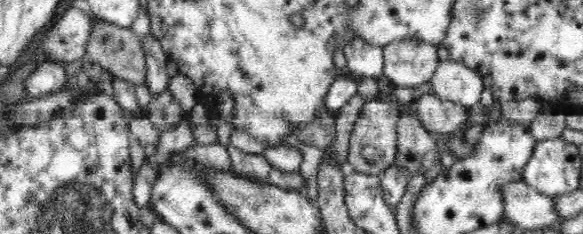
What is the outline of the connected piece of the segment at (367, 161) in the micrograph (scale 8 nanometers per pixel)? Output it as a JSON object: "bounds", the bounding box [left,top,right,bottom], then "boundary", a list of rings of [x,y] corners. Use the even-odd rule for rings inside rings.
{"bounds":[347,98,400,177],"boundary":[[[378,98],[366,101],[350,134],[347,152],[347,162],[352,164],[356,172],[378,177],[395,162],[400,111],[400,104],[395,101]]]}

